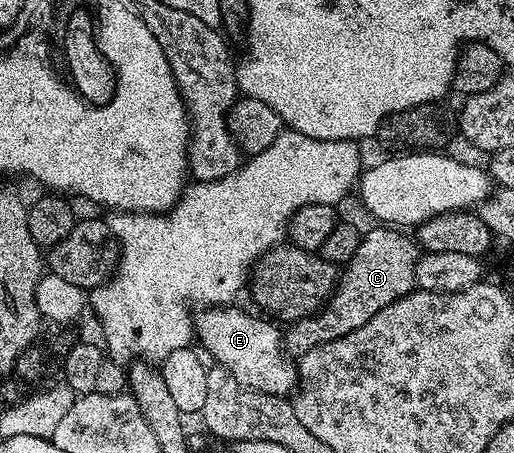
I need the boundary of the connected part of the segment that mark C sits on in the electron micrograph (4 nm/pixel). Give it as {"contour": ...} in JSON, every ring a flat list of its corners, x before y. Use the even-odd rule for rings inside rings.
{"contour":[[372,226,360,237,358,254,339,273,336,289,328,297,319,312,304,316,289,323,282,336,282,348,289,357,299,358,306,355,314,346,334,342,358,326,366,326,378,310,390,306,398,298,416,288,416,263,420,261,422,249,407,231,395,226]]}

